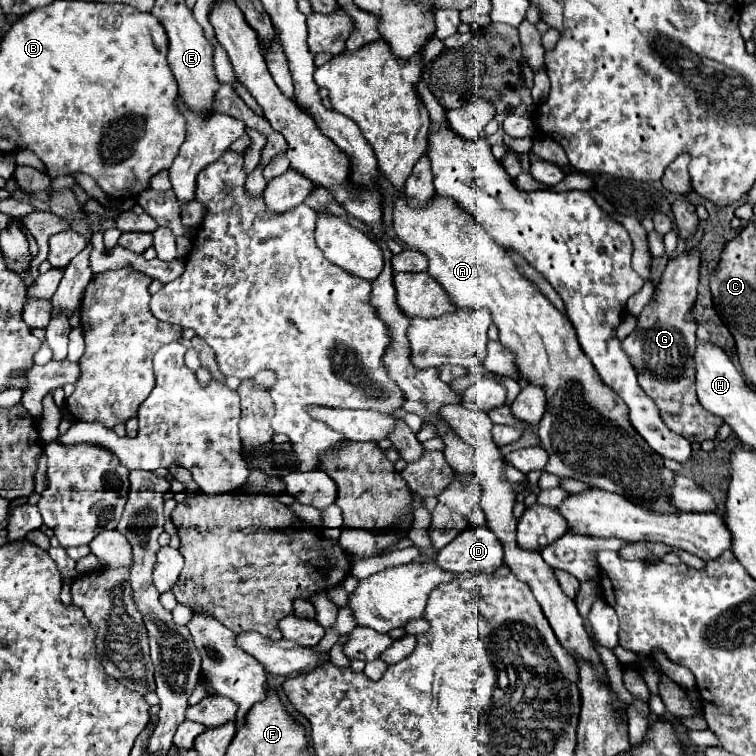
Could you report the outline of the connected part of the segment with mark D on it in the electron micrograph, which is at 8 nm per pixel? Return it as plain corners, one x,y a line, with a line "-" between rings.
467,528
439,550
437,564
447,572
493,574
503,564
503,546
489,528

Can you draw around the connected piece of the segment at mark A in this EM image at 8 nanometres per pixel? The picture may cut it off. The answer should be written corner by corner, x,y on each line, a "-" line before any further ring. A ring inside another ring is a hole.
399,194
393,210
393,224
403,244
427,256
427,272
435,280
439,280
439,284
449,292
451,302
457,308
487,308
491,312
493,322
499,328
499,342
515,356
519,376
525,378
529,384
545,390
547,410
537,424
541,448
549,452
549,462
545,470
555,476
575,478
593,488
603,488
621,494
633,504
645,506
649,510
677,514
679,510
671,504
671,486
675,484
675,472
665,468
663,458
655,454
647,446
647,442
643,442
643,438
639,438
639,434
633,430
625,402
601,382
595,366
583,354
569,318
563,312
559,312
543,294
539,294
537,288
533,288
529,280
525,280
517,272
509,254
503,248
495,246
495,242
491,242
491,236
477,222
473,222
469,214
457,208
455,202
451,202
451,198
435,196
425,210
411,210
411,206
403,202
403,194

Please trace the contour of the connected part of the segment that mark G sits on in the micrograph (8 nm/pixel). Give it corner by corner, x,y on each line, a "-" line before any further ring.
687,250
683,256
669,260
657,290
651,298
651,306
645,306
637,316
637,330
629,334
621,344
627,352
633,368
637,370
639,386
655,400
661,410
663,422
689,442
713,440
723,420
705,410
695,394
695,330
697,324
687,320
695,300
699,284
699,256

